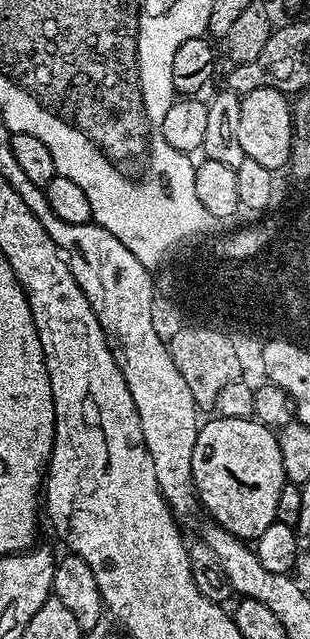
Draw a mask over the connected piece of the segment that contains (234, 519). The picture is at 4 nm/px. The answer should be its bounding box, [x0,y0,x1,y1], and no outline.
[191,417,285,543]

